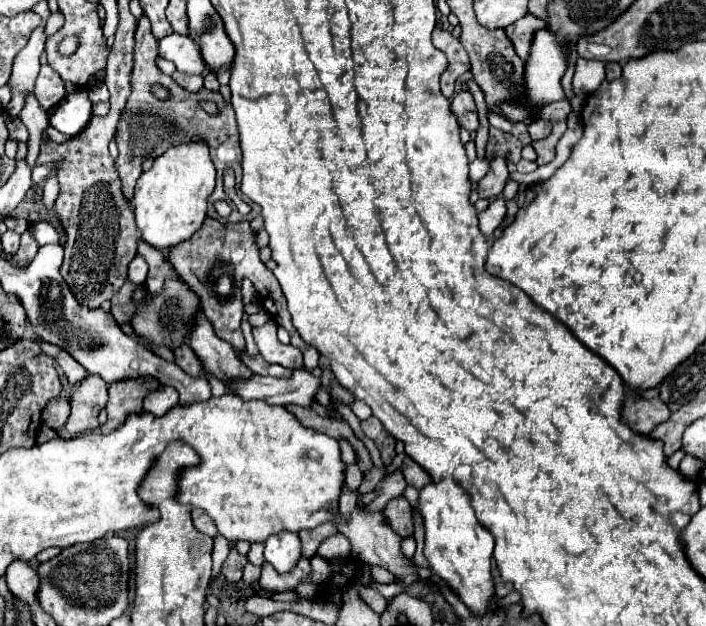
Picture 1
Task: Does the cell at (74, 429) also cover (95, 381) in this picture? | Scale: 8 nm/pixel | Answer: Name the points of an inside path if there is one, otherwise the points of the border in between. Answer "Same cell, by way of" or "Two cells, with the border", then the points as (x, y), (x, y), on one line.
Same cell, by way of (76, 405)

